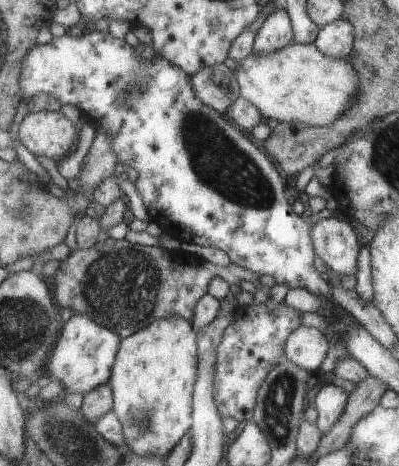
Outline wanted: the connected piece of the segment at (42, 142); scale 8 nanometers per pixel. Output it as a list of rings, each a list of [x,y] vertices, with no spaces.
[[[60,110],[59,111],[35,111],[28,113],[19,123],[18,138],[33,155],[45,155],[57,161],[67,156],[75,143],[77,127]]]

